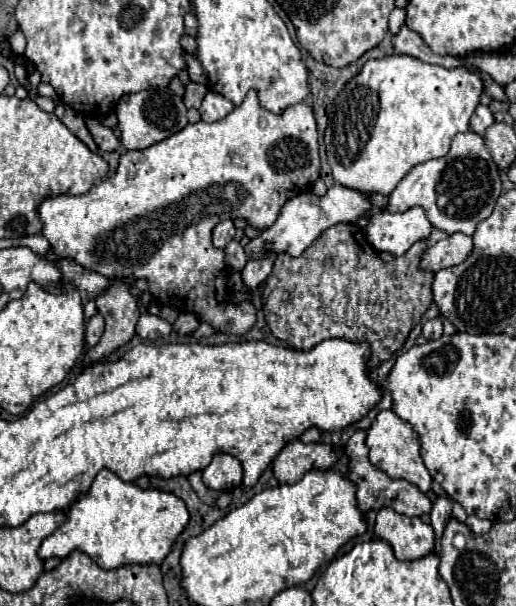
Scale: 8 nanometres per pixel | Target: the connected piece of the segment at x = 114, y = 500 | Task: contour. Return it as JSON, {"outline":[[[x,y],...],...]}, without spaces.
{"outline":[[[101,469],[89,491],[81,493],[69,509],[65,521],[49,537],[43,539],[39,559],[65,559],[73,551],[89,555],[101,569],[115,569],[127,563],[161,563],[171,549],[175,537],[185,529],[189,513],[185,503],[173,493],[143,491],[135,483],[125,483],[113,471]]]}

